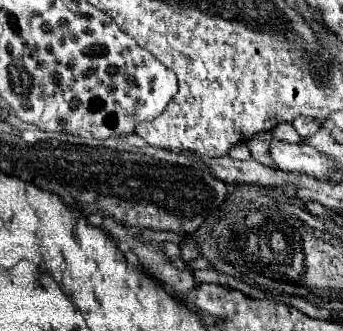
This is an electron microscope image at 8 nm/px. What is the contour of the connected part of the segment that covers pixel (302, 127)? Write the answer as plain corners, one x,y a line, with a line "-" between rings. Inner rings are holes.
296,117
294,121
292,121
292,125
294,125
294,129
306,139
306,137
310,137
310,135
314,135
318,129
322,129
322,125
320,125
320,121
316,119
316,121
312,121
310,117
306,119
306,117

